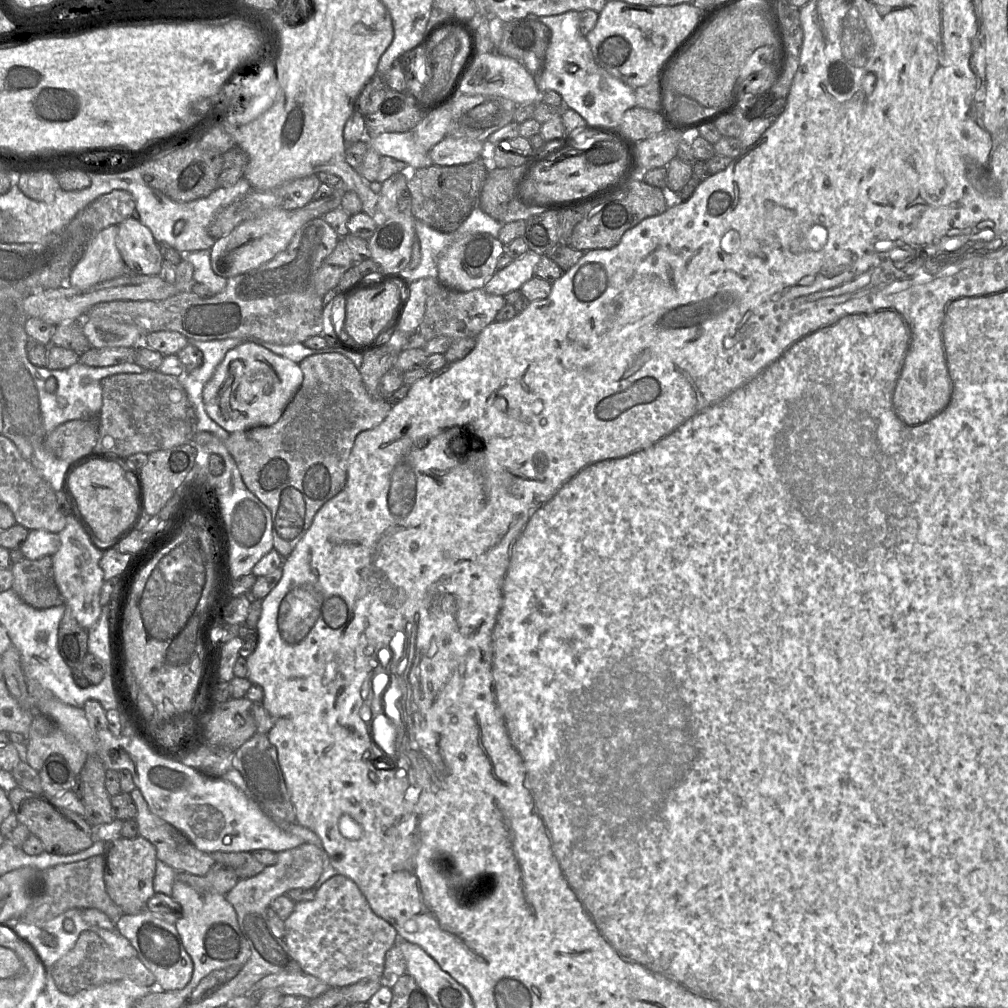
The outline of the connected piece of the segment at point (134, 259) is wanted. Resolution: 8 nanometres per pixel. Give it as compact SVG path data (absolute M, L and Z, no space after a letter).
M129 217L118 224L116 246L128 271L147 276L159 275L163 262L161 245L139 220Z

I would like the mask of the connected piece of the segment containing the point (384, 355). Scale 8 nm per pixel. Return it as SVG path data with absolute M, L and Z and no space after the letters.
M385 343L382 347L367 352L363 356L359 372L368 393L372 397L381 397L381 378L394 367L401 351L392 349Z

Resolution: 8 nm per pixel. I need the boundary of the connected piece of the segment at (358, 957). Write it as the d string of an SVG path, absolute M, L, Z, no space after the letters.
M337 874L324 882L315 897L295 903L293 912L284 920L284 941L303 972L330 987L348 986L364 979L382 979L386 952L397 942L397 931L376 915L354 881Z

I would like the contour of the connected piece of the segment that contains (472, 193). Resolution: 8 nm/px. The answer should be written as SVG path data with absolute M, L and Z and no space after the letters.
M479 158L469 164L455 166L437 166L408 171L407 191L411 196L411 215L415 220L420 220L433 230L440 233L453 233L468 218L472 210L479 207L481 189L486 180L490 163L484 158Z

